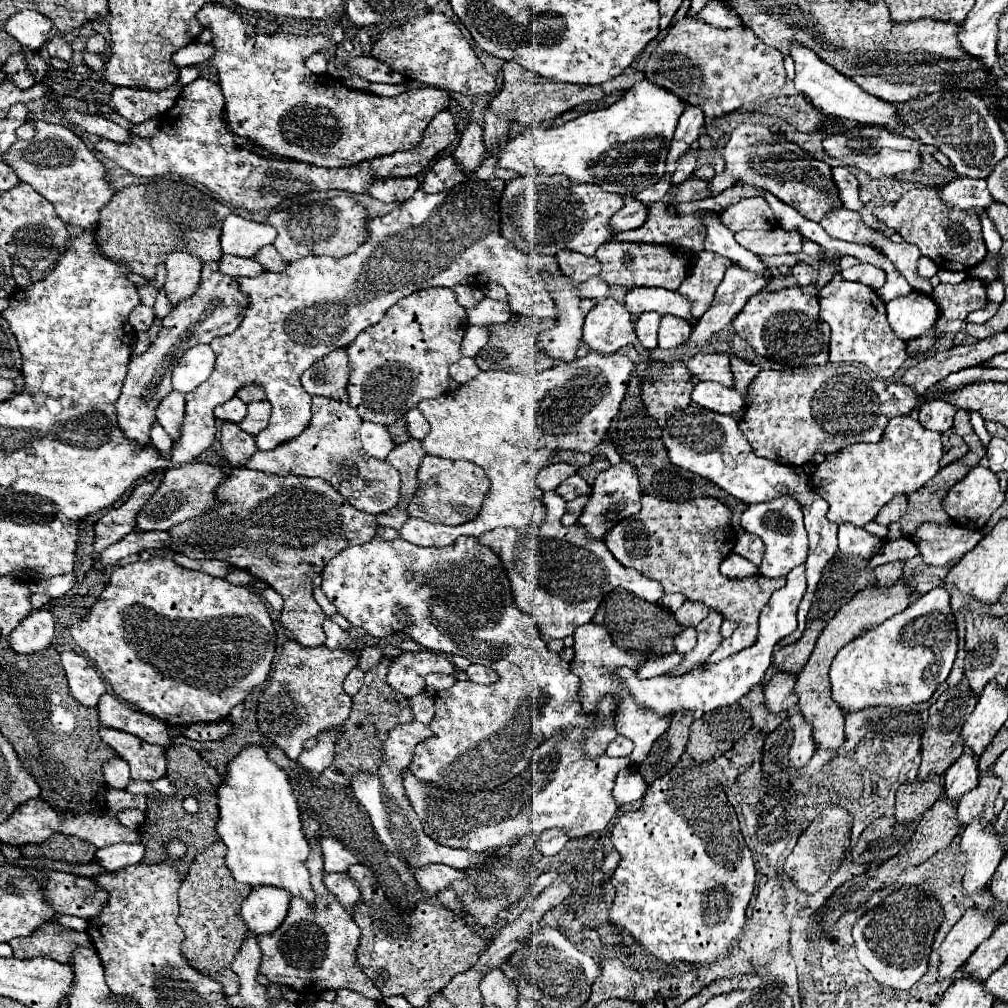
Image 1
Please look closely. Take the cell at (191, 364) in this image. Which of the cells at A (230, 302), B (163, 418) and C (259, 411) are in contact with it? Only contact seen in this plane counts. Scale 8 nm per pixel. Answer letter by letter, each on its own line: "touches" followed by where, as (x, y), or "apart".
A: touches (179, 358)
B: touches (178, 391)
C: apart

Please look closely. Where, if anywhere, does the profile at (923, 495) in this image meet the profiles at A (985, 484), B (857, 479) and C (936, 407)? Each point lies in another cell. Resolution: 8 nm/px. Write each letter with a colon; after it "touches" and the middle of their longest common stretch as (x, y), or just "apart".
A: touches (947, 495)
B: touches (925, 483)
C: touches (953, 417)

